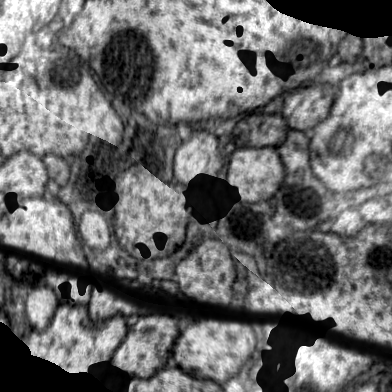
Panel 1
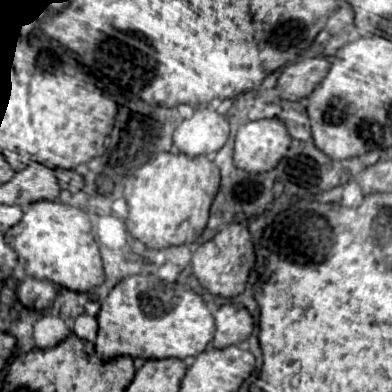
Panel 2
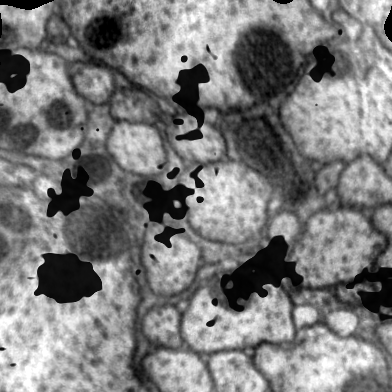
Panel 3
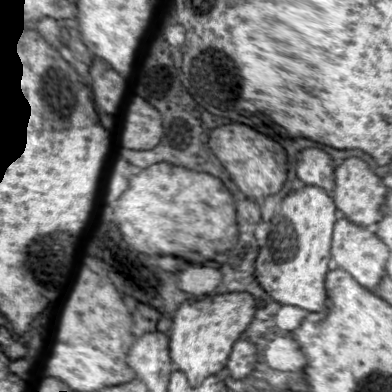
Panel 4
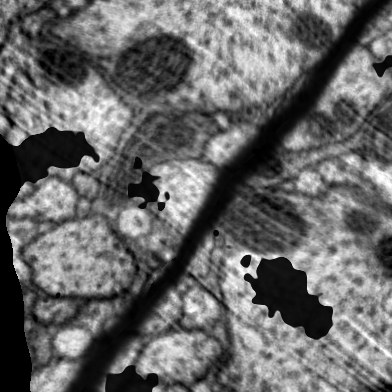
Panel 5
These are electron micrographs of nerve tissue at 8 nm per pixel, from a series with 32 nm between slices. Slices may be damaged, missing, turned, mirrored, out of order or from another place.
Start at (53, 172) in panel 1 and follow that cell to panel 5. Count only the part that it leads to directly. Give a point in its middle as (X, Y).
(86, 185)

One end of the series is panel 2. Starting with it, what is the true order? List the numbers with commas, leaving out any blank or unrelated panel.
2, 4, 3, 1, 5

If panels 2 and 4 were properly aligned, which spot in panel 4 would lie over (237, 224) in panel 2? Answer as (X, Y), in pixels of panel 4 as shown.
(210, 139)

